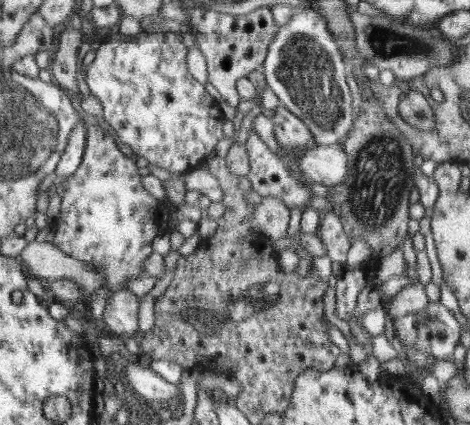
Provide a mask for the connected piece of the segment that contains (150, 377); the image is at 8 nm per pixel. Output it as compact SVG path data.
M139 360L130 361L126 373L131 388L148 403L158 399L169 405L169 400L180 394L178 383L170 383L151 368L144 368Z

